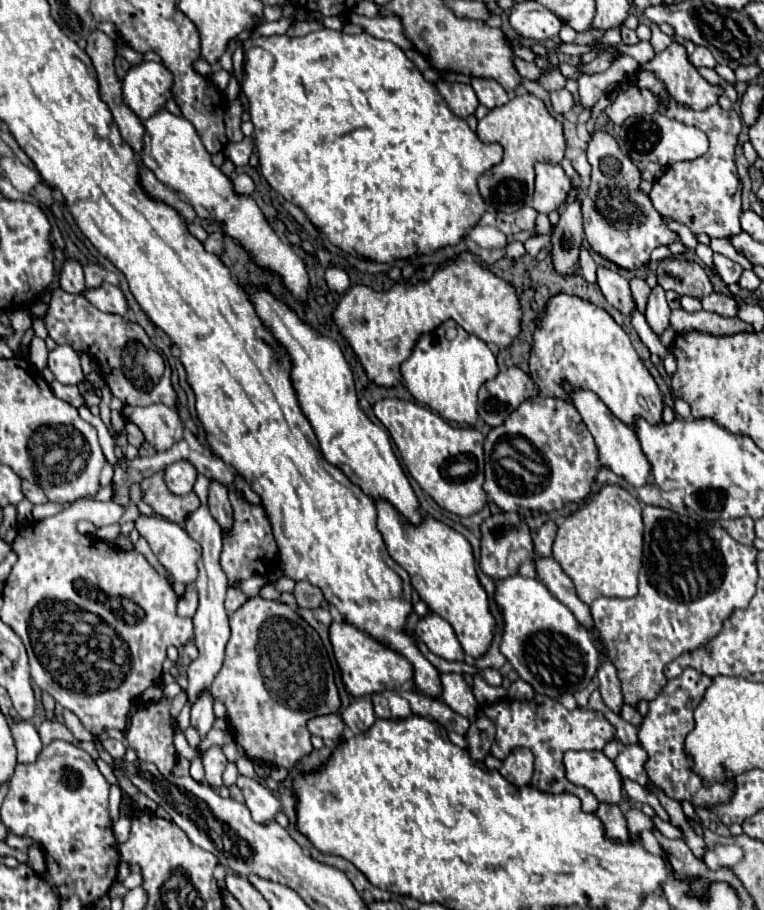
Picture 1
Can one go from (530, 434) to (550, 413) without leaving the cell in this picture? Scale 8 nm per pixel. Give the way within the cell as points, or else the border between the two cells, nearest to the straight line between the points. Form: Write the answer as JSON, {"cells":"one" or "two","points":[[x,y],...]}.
{"cells":"one","points":[[529,432]]}

